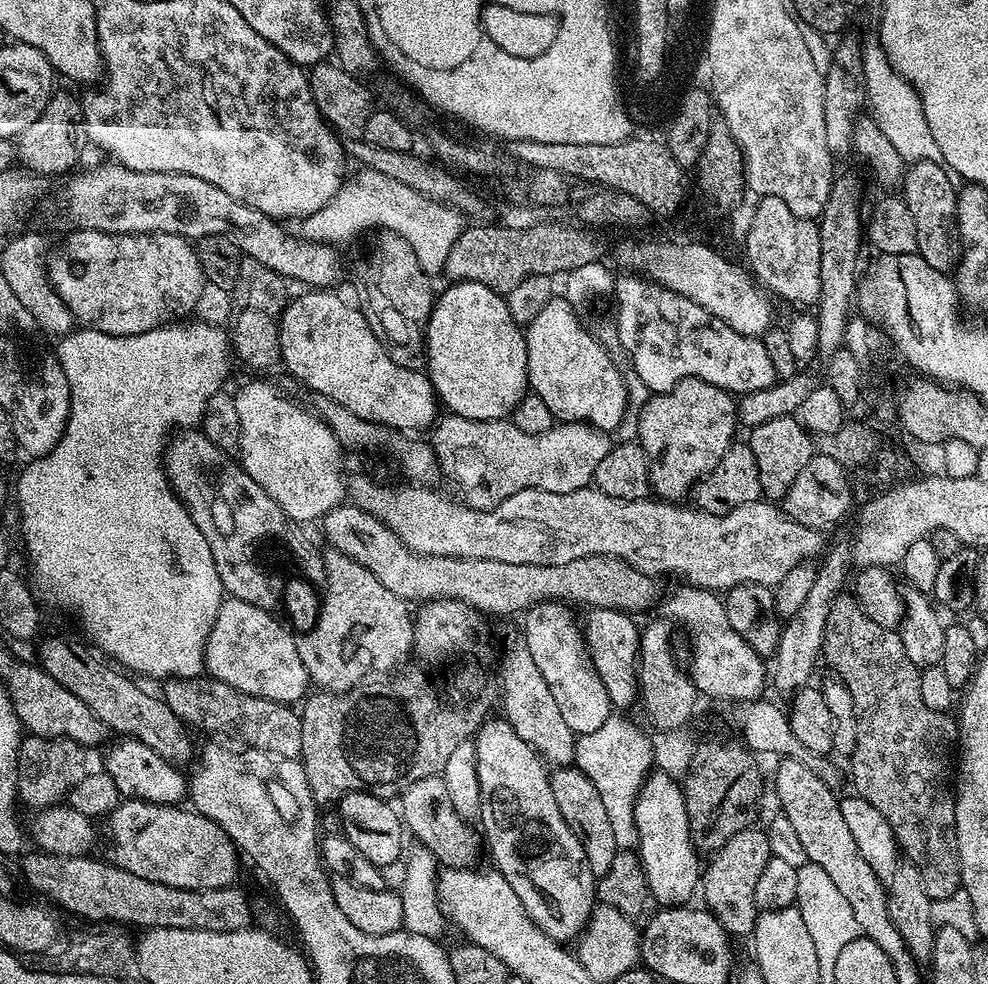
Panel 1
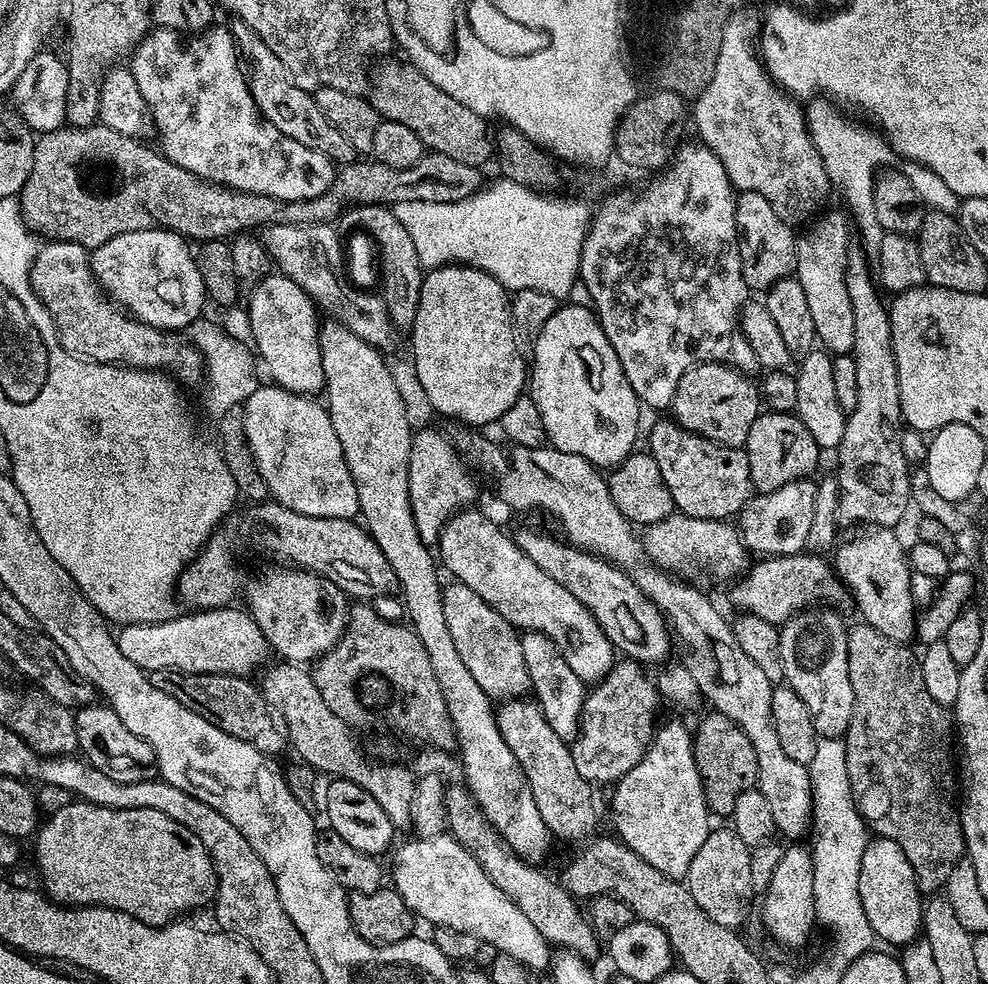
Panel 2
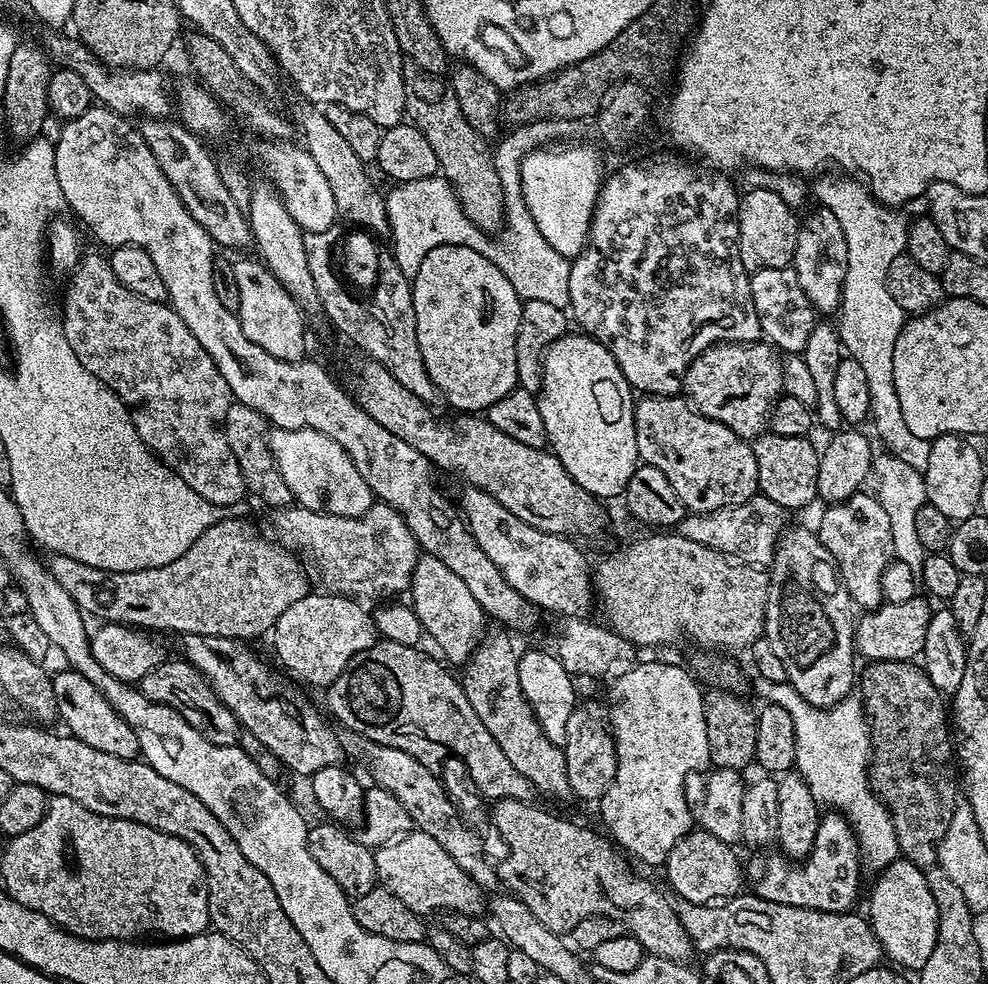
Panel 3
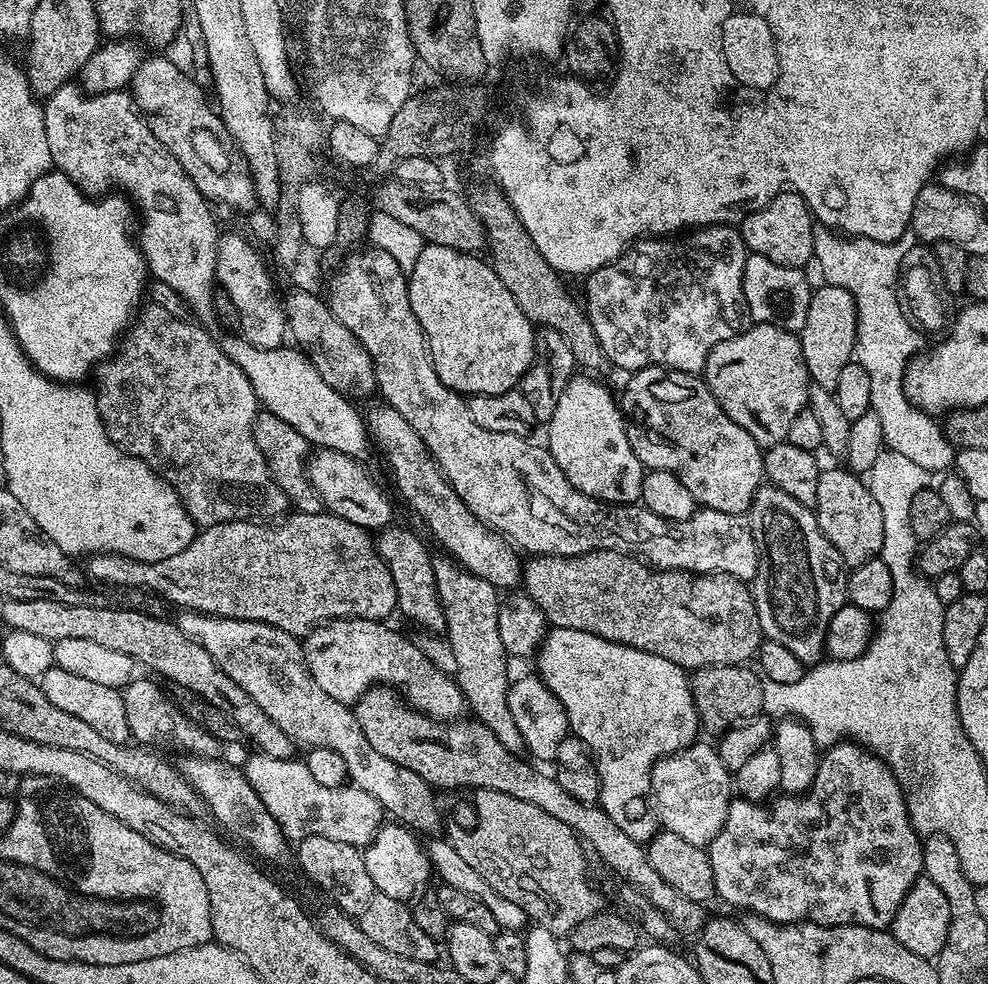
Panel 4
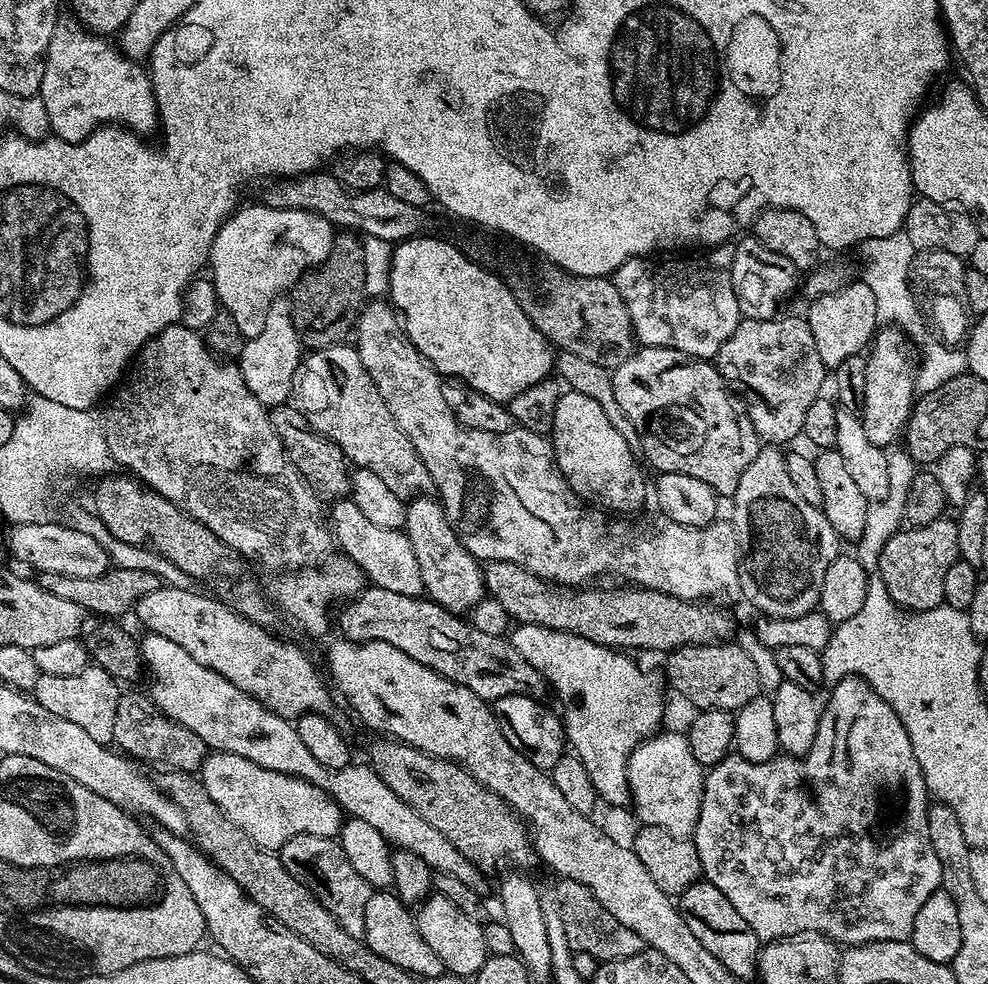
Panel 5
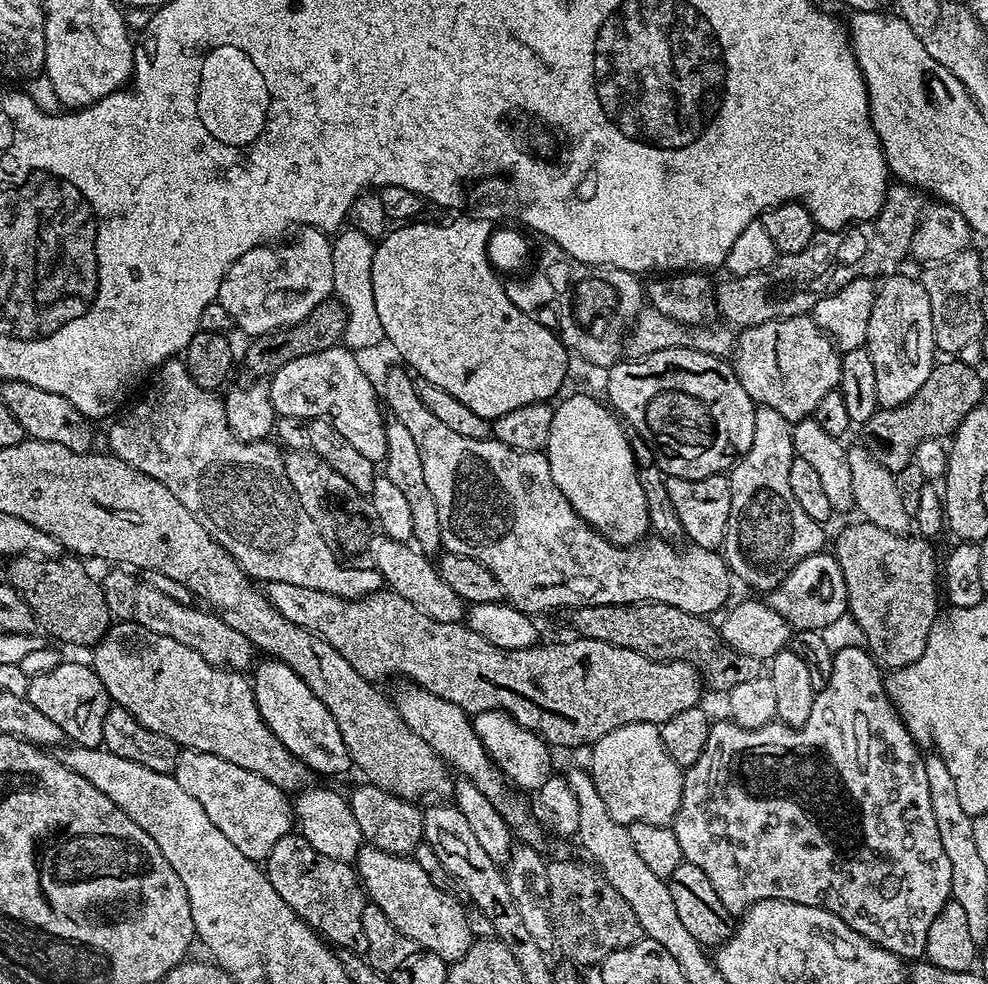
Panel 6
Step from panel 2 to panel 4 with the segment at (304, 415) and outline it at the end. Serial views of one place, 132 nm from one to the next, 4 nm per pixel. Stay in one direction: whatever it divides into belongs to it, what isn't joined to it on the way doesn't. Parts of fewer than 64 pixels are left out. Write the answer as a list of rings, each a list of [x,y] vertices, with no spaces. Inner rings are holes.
[[[321,448],[308,458],[308,477],[314,490],[322,498],[325,509],[369,530],[383,530],[393,523],[392,504],[388,496],[376,485],[376,480],[359,460],[338,450]]]

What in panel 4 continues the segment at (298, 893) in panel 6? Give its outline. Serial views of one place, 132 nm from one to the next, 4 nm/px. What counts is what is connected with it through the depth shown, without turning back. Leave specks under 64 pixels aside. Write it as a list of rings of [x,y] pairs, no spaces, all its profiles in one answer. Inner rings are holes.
[[[308,836],[295,845],[296,860],[300,868],[329,896],[331,903],[340,908],[346,915],[359,918],[366,910],[370,898],[376,896],[376,887],[366,870],[364,853],[361,849],[346,842],[337,842],[335,838],[318,838]]]

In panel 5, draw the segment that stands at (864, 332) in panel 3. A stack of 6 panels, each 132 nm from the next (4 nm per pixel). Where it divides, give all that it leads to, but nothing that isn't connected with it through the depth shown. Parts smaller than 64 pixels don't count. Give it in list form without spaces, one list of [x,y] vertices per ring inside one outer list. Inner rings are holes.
[[[897,234],[866,240],[862,245],[864,251],[864,276],[862,283],[870,286],[874,294],[874,302],[878,302],[877,321],[891,322],[896,328],[910,338],[911,343],[924,353],[919,353],[918,367],[915,369],[915,391],[923,394],[936,390],[950,378],[962,376],[968,372],[968,353],[956,346],[949,346],[941,342],[931,331],[926,330],[926,320],[922,315],[916,297],[908,283],[908,271],[912,269],[914,249],[903,235]],[[886,320],[886,321],[884,321]],[[925,328],[925,332],[924,332]]]

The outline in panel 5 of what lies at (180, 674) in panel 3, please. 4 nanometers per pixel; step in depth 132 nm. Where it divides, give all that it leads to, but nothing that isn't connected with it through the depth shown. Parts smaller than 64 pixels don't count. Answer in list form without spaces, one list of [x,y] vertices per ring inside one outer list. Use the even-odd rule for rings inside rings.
[[[125,691],[118,702],[118,710],[114,713],[114,738],[112,744],[124,756],[133,761],[145,760],[148,764],[166,764],[169,769],[199,773],[210,749],[180,722],[171,720],[160,711],[147,695],[139,696],[136,692]]]

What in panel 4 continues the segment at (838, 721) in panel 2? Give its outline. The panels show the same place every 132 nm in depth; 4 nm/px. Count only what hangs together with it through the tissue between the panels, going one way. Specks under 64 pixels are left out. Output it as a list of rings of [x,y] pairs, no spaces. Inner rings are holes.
[[[770,483],[756,491],[754,502],[746,513],[746,523],[754,530],[756,552],[760,556],[756,577],[751,580],[750,587],[761,633],[767,639],[786,646],[786,650],[806,666],[821,663],[830,618],[834,618],[846,602],[846,576],[843,571],[840,573],[842,561],[838,550],[834,550],[826,534],[822,534],[813,509],[802,506],[798,498],[790,498],[786,490],[778,490]]]

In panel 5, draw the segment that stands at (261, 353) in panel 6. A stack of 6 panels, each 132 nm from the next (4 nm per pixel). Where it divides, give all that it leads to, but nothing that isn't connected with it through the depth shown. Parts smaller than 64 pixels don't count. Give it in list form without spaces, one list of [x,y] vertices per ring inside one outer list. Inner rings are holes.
[[[341,231],[332,241],[330,254],[326,254],[317,268],[308,269],[296,281],[290,296],[293,324],[305,349],[329,348],[349,339],[366,300],[365,286],[366,250],[363,239],[351,231]]]

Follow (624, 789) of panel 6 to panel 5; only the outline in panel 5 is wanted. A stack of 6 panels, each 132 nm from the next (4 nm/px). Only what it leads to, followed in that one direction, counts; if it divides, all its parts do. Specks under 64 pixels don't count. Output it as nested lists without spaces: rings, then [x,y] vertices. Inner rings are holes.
[[[664,730],[643,740],[628,756],[628,790],[631,807],[636,807],[637,821],[662,826],[662,830],[670,830],[675,836],[691,837],[702,806],[705,775],[683,731]]]

